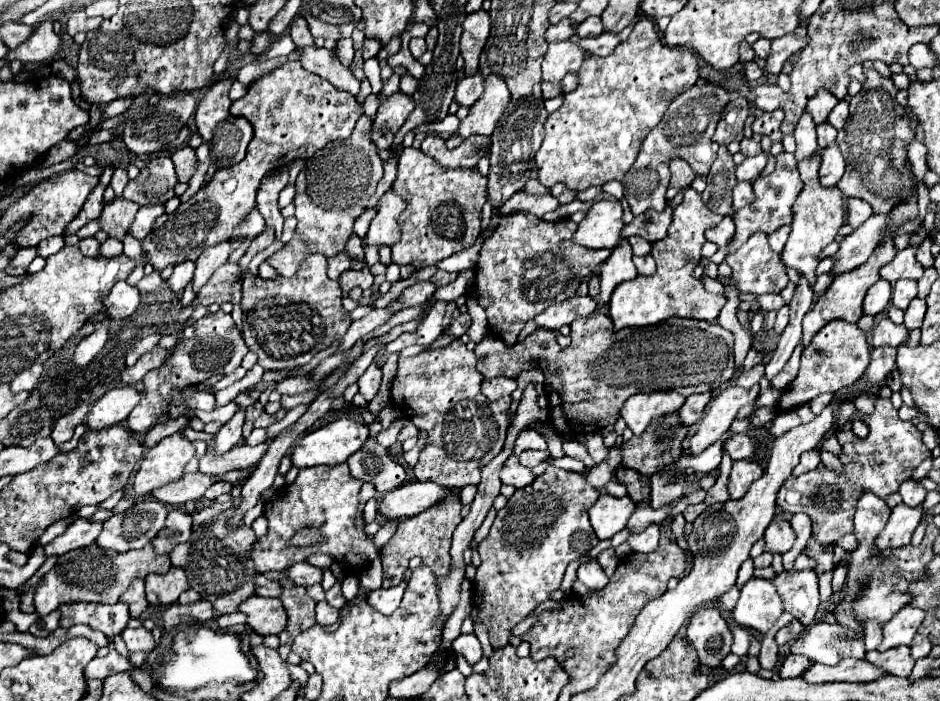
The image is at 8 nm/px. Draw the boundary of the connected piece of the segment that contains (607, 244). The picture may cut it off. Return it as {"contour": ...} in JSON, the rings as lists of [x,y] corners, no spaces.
{"contour":[[[602,199],[594,203],[584,217],[584,221],[578,225],[578,231],[574,235],[576,243],[590,247],[590,249],[614,249],[622,243],[622,221],[624,209],[620,201],[608,201]]]}

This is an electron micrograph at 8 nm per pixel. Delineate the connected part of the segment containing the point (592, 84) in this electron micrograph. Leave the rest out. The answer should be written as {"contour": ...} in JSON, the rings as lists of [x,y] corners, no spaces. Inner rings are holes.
{"contour":[[[638,19],[630,37],[624,43],[620,43],[620,47],[616,47],[612,55],[586,57],[578,71],[578,77],[578,87],[566,93],[562,107],[548,117],[546,137],[534,161],[540,167],[540,183],[552,187],[554,183],[562,181],[568,185],[568,189],[584,191],[592,185],[604,185],[612,179],[622,181],[624,173],[636,161],[644,135],[648,135],[648,131],[656,127],[656,123],[668,109],[668,103],[672,103],[672,99],[676,99],[680,91],[686,91],[688,87],[692,87],[692,83],[696,83],[698,61],[690,49],[662,45],[654,23],[650,19]]]}

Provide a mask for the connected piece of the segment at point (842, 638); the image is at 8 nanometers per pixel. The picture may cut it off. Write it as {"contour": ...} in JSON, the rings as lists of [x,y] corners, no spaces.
{"contour":[[[816,623],[790,647],[792,653],[804,655],[814,663],[836,665],[840,659],[864,659],[866,649],[862,637],[842,625]]]}

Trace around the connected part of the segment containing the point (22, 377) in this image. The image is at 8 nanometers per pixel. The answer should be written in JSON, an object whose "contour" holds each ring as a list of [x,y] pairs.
{"contour":[[[32,365],[28,371],[16,375],[16,379],[10,383],[10,389],[12,393],[22,393],[22,391],[32,391],[42,375],[44,367],[42,365]]]}

